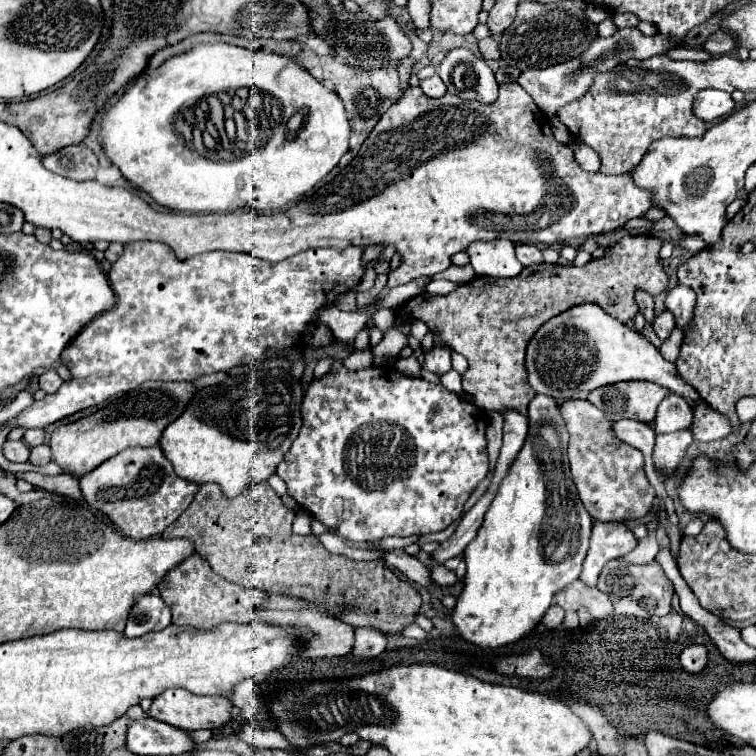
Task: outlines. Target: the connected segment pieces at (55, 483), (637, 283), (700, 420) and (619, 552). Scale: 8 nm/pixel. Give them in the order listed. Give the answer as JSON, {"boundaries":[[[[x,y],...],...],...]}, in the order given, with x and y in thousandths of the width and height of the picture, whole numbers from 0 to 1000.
{"boundaries":[[[[9,624],[9,627],[17,630],[20,635],[36,635],[36,638],[41,638],[46,646],[65,648],[65,651],[78,651],[78,653],[83,653],[89,659],[97,659],[97,661],[104,661],[107,667],[112,667],[110,656],[107,656],[107,648],[104,648],[104,638],[97,630],[86,630],[86,627],[57,630],[57,627],[49,627],[49,624],[33,624],[33,627]]],[[[864,310],[824,312],[795,341],[782,341],[769,354],[718,347],[694,352],[681,368],[652,370],[631,365],[589,392],[560,386],[544,394],[530,407],[528,418],[533,423],[562,423],[589,458],[618,474],[620,489],[612,495],[612,516],[626,521],[628,537],[655,545],[681,540],[697,548],[697,537],[708,519],[694,505],[694,460],[708,437],[739,413],[774,399],[787,399],[806,418],[832,429],[843,415],[840,386],[851,384],[869,392],[885,378],[872,331],[874,317]]],[[[917,529],[914,540],[917,540],[914,569],[917,569],[919,582],[930,582],[930,585],[951,582],[967,571],[964,556],[956,548],[940,542],[930,529]]],[[[787,688],[782,701],[782,722],[771,743],[769,767],[774,772],[787,775],[795,751],[808,738],[821,738],[832,733],[840,722],[843,722],[843,712],[837,701],[827,693],[827,688],[819,688],[819,690]]]]}

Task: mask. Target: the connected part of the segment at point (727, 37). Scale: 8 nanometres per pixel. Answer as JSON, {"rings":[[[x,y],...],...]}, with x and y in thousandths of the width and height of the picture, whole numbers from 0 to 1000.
{"rings":[[[951,40],[938,48],[938,53],[930,58],[930,63],[938,71],[962,71],[972,63],[972,50],[970,50],[970,45],[964,45],[964,40]]]}

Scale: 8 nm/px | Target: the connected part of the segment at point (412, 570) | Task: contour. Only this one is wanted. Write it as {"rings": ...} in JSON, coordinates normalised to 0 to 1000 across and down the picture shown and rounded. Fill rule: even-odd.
{"rings":[[[507,728],[507,735],[504,735],[507,743],[512,743],[515,749],[530,754],[541,767],[557,772],[557,775],[567,775],[570,772],[570,765],[567,765],[567,751],[554,743],[552,738],[536,733],[533,728]]]}

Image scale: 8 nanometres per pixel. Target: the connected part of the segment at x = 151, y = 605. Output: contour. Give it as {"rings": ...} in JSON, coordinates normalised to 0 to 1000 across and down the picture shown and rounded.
{"rings":[[[192,786],[179,796],[163,839],[168,844],[181,844],[194,836],[218,833],[224,825],[226,825],[224,802],[208,786]]]}

